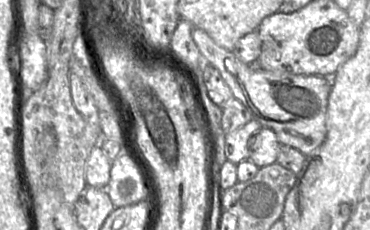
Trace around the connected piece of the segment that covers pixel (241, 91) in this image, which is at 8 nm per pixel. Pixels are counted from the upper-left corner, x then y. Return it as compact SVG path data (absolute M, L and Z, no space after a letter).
M194 28L192 37L203 58L216 67L234 98L246 106L263 127L271 129L280 143L310 155L326 137L326 115L332 77L297 75L265 71L240 61L231 50L219 46L202 29Z

